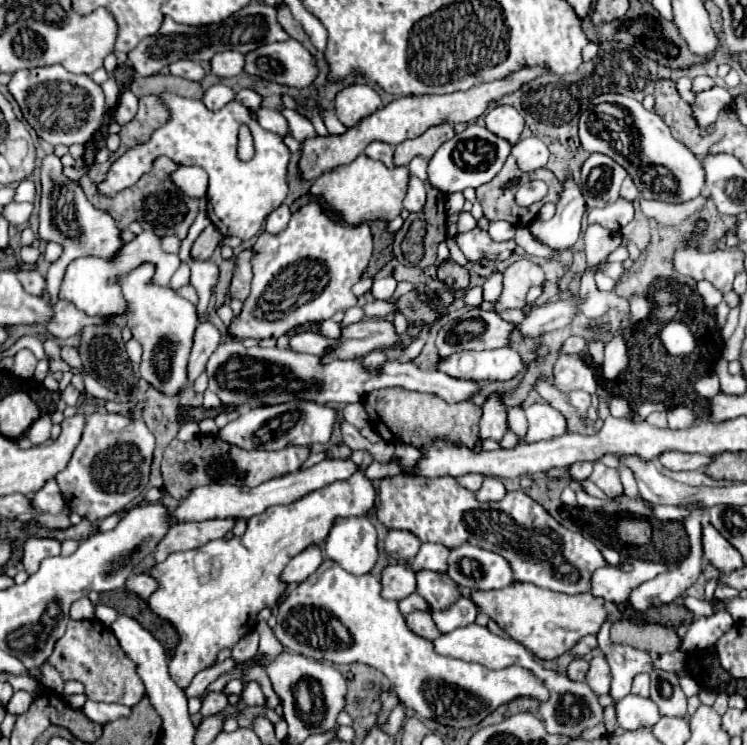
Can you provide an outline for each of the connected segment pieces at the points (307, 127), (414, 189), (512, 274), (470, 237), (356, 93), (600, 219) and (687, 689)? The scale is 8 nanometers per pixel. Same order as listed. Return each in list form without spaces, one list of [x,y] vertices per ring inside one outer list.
[[[286,107],[286,109],[282,109],[282,115],[288,119],[288,125],[290,125],[290,133],[292,133],[292,137],[296,139],[296,141],[306,141],[306,139],[310,139],[310,137],[314,137],[316,135],[316,131],[314,131],[314,125],[306,119],[306,117],[302,117],[300,113],[296,113],[294,109],[290,109],[290,107]]]
[[[410,177],[410,185],[408,185],[408,195],[404,199],[404,209],[410,211],[410,213],[418,213],[422,211],[426,203],[426,189],[424,189],[424,183],[418,179],[418,177]]]
[[[520,259],[512,263],[504,271],[504,291],[492,303],[494,311],[506,309],[524,309],[526,307],[526,293],[532,287],[540,287],[544,283],[544,271],[530,259]]]
[[[474,227],[472,231],[466,231],[466,233],[458,233],[456,243],[468,261],[478,261],[478,259],[504,261],[512,255],[512,251],[516,247],[516,243],[512,239],[502,241],[502,243],[492,241],[488,231],[480,229],[480,227]]]
[[[348,85],[336,95],[336,117],[342,125],[354,127],[358,125],[364,117],[372,115],[382,107],[382,101],[378,93],[368,87],[368,85]]]
[[[622,197],[612,205],[588,211],[588,223],[600,223],[612,231],[620,231],[626,223],[632,221],[632,217],[634,217],[634,203]]]
[[[690,675],[679,676],[679,683],[686,697],[689,698],[694,695],[698,695],[700,691],[700,686]]]

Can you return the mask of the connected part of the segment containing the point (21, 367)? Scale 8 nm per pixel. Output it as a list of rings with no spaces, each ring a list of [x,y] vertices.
[[[20,349],[14,355],[14,365],[12,365],[12,375],[18,379],[32,379],[34,369],[36,369],[38,359],[30,349]]]

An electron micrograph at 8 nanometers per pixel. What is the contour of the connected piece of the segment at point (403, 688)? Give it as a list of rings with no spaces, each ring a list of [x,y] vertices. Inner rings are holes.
[[[324,559],[324,563],[312,573],[306,581],[302,581],[294,591],[288,593],[286,599],[282,599],[278,607],[278,623],[274,627],[276,639],[294,653],[312,657],[312,659],[324,659],[332,663],[366,663],[382,671],[392,681],[392,691],[400,699],[400,703],[418,713],[418,717],[432,719],[436,723],[448,725],[448,727],[474,727],[478,725],[486,715],[490,715],[496,707],[502,703],[508,703],[520,695],[534,697],[538,701],[548,699],[548,691],[536,675],[530,671],[524,671],[522,667],[506,667],[506,669],[488,669],[480,663],[464,663],[460,659],[444,657],[434,651],[432,641],[412,633],[404,621],[404,615],[398,611],[396,601],[388,601],[380,595],[382,585],[380,579],[366,573],[366,575],[352,575],[344,571],[338,563],[332,563],[330,559]],[[338,621],[346,629],[332,629],[338,627]]]

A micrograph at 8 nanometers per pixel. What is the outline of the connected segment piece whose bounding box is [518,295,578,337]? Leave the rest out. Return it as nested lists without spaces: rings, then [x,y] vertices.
[[[574,295],[574,299],[566,299],[566,301],[560,299],[558,303],[550,303],[550,305],[542,305],[542,307],[532,305],[526,309],[526,319],[522,325],[518,325],[518,329],[524,335],[536,337],[540,333],[554,331],[554,329],[568,325],[576,313],[578,313],[576,295]]]

